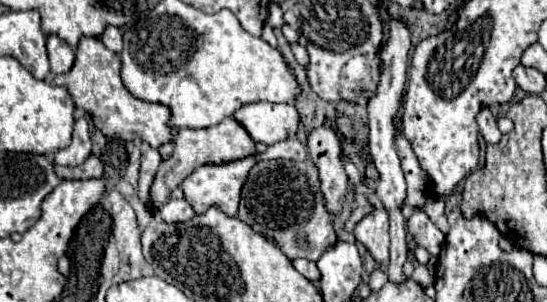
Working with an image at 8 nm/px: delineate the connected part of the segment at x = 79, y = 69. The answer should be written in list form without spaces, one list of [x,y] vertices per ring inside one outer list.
[[[82,37],[75,50],[73,68],[65,74],[55,76],[53,84],[67,88],[75,102],[75,108],[83,108],[91,116],[95,128],[99,128],[107,138],[119,138],[119,140],[141,138],[153,148],[159,148],[163,142],[169,142],[173,138],[171,128],[167,126],[171,112],[163,104],[151,104],[131,96],[119,78],[119,68],[121,68],[119,56],[107,50],[98,37]]]

